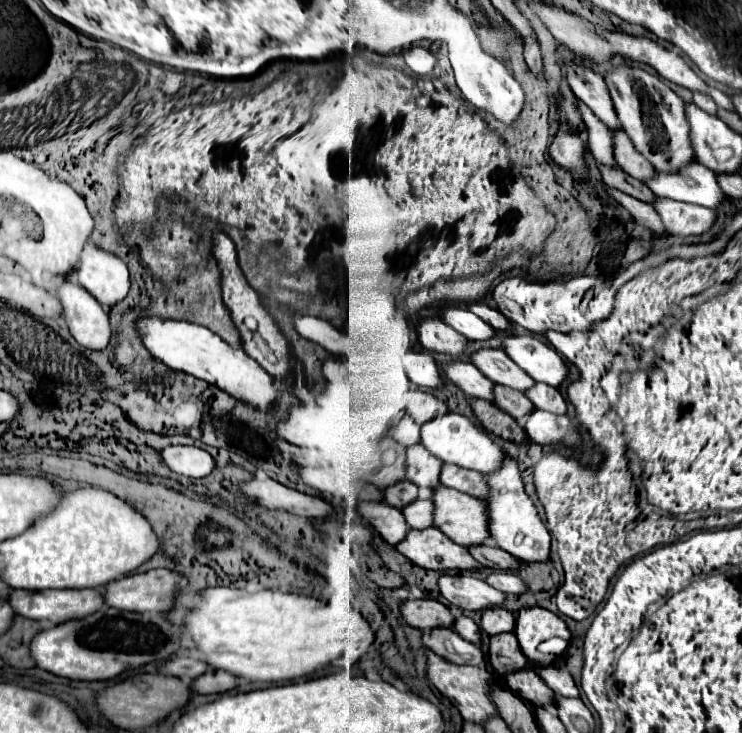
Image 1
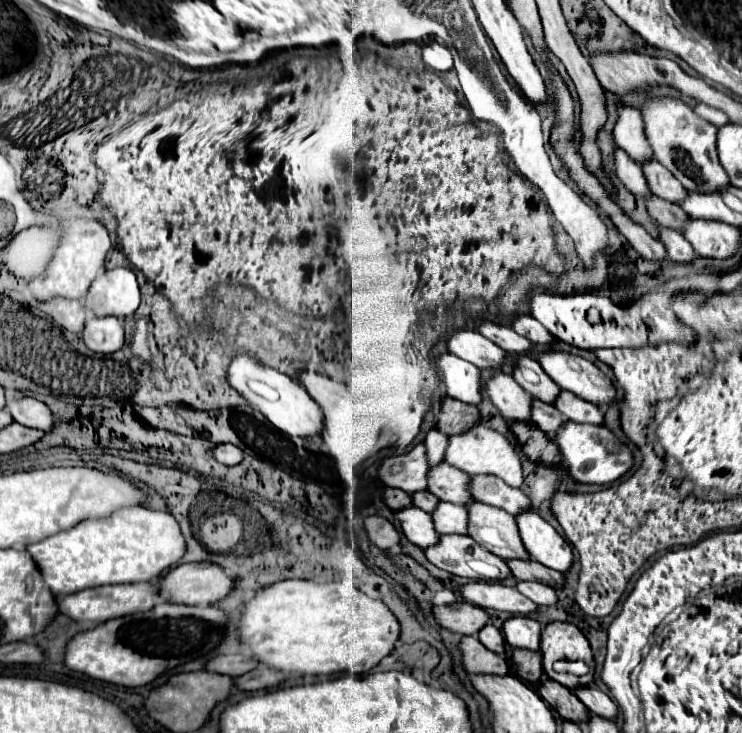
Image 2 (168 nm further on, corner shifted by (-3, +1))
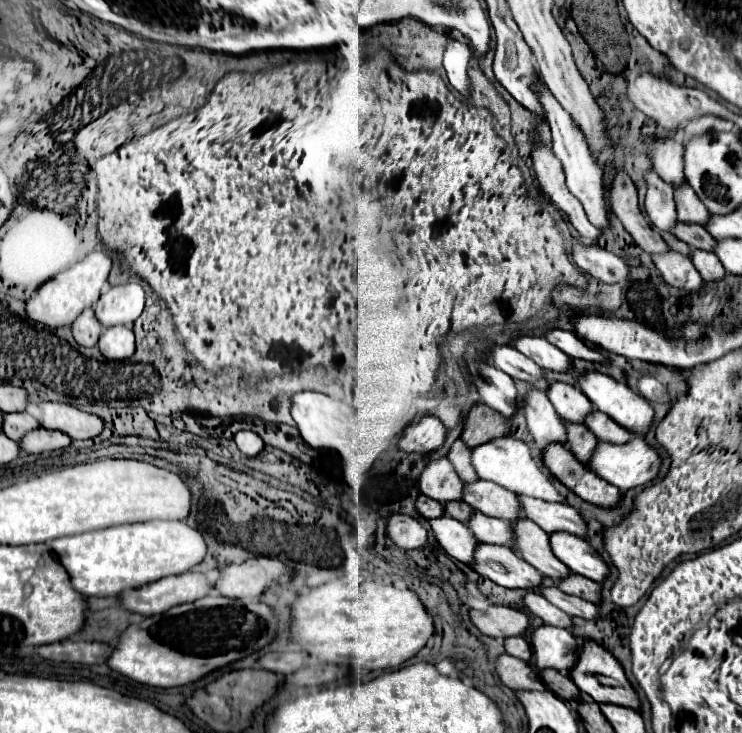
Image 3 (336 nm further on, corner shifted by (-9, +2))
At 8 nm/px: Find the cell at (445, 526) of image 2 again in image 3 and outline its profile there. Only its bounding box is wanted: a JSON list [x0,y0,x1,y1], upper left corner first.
[466,512,512,546]

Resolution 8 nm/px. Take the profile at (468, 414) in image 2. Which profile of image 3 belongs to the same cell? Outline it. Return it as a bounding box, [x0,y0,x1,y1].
[460,404,510,448]

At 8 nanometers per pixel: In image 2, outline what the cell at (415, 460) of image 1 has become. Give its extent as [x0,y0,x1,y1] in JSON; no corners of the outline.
[428,463,474,505]

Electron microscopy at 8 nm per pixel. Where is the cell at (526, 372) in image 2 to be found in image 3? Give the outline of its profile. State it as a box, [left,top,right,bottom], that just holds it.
[546,382,594,422]

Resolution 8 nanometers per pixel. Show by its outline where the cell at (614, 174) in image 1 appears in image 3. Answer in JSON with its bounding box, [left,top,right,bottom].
[672,222,714,250]

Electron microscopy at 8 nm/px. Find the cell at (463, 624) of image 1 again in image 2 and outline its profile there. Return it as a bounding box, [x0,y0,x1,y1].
[480,625,506,655]

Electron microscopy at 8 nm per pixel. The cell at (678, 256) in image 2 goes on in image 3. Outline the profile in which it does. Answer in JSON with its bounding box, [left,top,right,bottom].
[690,248,726,282]

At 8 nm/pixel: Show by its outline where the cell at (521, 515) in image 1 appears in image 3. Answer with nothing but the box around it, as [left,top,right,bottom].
[548,532,608,582]

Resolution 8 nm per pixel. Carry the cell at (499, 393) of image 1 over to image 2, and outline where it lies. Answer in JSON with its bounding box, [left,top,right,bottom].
[532,401,566,435]

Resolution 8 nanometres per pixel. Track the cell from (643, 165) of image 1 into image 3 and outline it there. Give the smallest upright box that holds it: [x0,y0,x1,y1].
[674,182,710,224]

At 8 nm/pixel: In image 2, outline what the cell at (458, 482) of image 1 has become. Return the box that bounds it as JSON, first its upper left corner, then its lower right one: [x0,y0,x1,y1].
[470,475,534,517]

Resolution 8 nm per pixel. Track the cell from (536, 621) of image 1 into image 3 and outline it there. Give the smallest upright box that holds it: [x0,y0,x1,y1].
[568,640,640,710]

